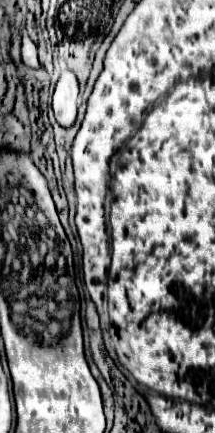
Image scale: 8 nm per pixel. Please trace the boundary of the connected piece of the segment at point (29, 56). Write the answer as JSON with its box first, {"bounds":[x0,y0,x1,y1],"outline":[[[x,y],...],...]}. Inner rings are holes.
{"bounds":[22,35,40,69],"outline":[[[24,35],[24,39],[22,39],[22,61],[26,65],[30,65],[32,69],[38,69],[40,67],[38,53],[36,53],[36,45],[34,45],[34,41],[28,35]]]}

